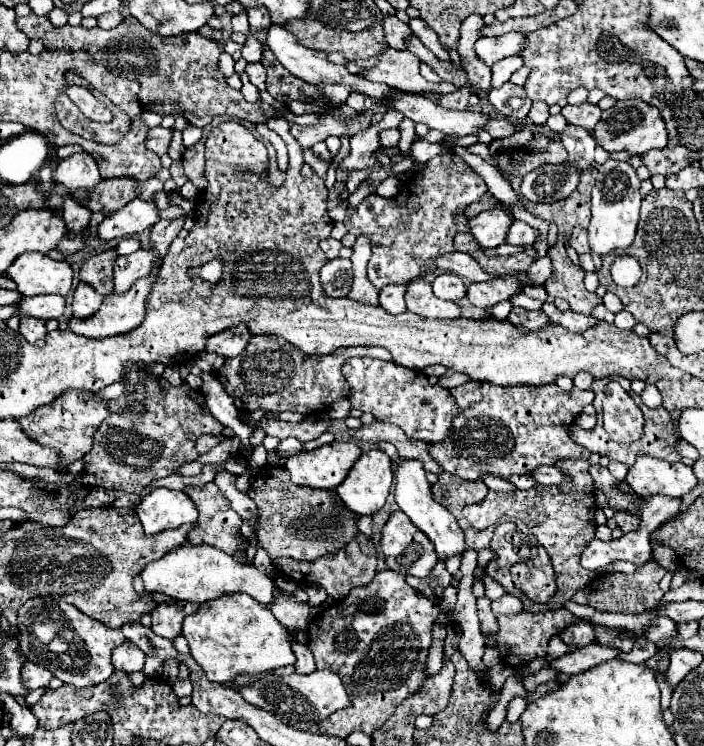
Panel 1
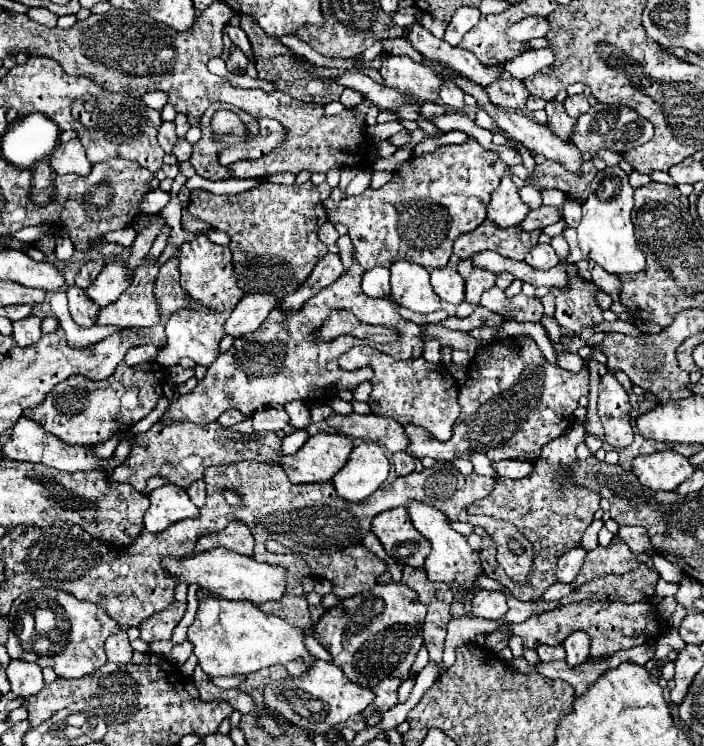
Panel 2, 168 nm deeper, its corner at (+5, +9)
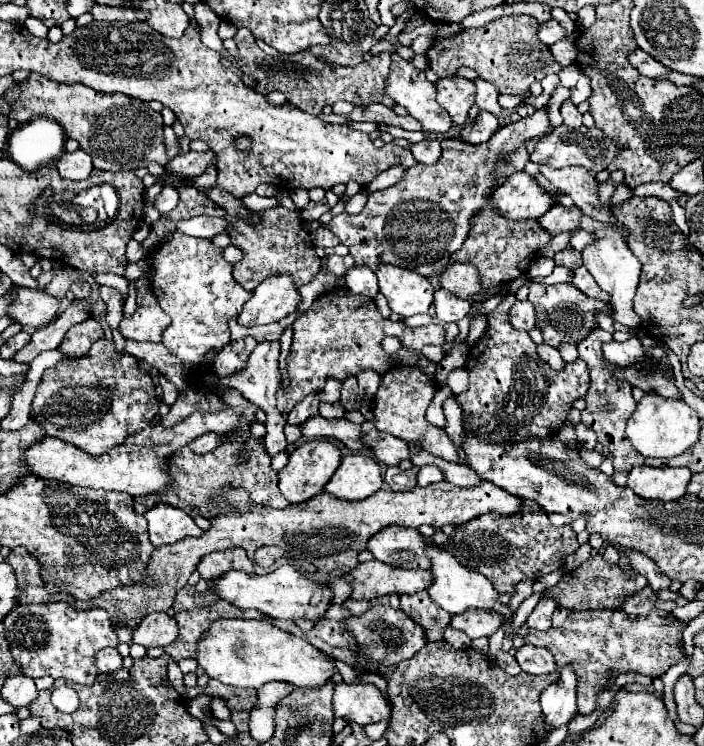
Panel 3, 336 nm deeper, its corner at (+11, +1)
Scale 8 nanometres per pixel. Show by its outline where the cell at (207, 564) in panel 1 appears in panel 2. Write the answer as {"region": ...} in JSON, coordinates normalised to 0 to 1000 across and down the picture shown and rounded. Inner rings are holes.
{"region":[[[304,735],[298,740],[287,740],[259,751],[233,748],[230,756],[239,764],[239,769],[250,772],[256,780],[264,780],[264,783],[278,780],[284,788],[321,804],[355,804],[361,810],[398,807],[406,791],[406,761],[372,756],[355,745],[344,745],[321,735]]]}

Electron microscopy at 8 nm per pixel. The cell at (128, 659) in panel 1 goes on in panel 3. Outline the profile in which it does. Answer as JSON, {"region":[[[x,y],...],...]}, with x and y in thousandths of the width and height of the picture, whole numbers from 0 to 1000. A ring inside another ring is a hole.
{"region":[[[148,869],[142,874],[136,874],[136,893],[139,893],[139,901],[159,901],[159,898],[168,898],[173,895],[173,879],[165,869]]]}

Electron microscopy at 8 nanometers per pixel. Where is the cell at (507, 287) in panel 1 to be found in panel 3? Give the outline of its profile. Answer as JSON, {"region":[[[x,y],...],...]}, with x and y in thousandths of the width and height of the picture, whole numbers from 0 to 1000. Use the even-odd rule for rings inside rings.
{"region":[[[645,351],[628,365],[625,383],[639,389],[642,394],[648,394],[656,402],[668,402],[670,394],[679,394],[685,389],[682,365],[676,362],[673,354]]]}

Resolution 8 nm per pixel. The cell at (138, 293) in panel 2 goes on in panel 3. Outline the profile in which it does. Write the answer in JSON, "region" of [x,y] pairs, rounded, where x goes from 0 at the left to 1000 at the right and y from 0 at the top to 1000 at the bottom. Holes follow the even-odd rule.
{"region":[[[213,386],[193,389],[193,418],[173,426],[168,442],[176,453],[193,458],[227,458],[233,440],[241,434]]]}

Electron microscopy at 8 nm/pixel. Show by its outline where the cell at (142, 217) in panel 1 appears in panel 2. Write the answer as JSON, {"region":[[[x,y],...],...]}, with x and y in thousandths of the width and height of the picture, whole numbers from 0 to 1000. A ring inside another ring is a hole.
{"region":[[[216,255],[205,263],[199,282],[205,287],[224,287],[236,273],[241,271],[241,257],[230,257],[230,255]]]}

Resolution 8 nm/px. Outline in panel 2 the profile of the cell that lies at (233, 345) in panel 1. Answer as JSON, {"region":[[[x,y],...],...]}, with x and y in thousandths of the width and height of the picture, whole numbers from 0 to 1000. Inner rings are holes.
{"region":[[[349,394],[321,429],[321,448],[341,453],[361,445],[395,408],[398,402],[384,394]]]}

